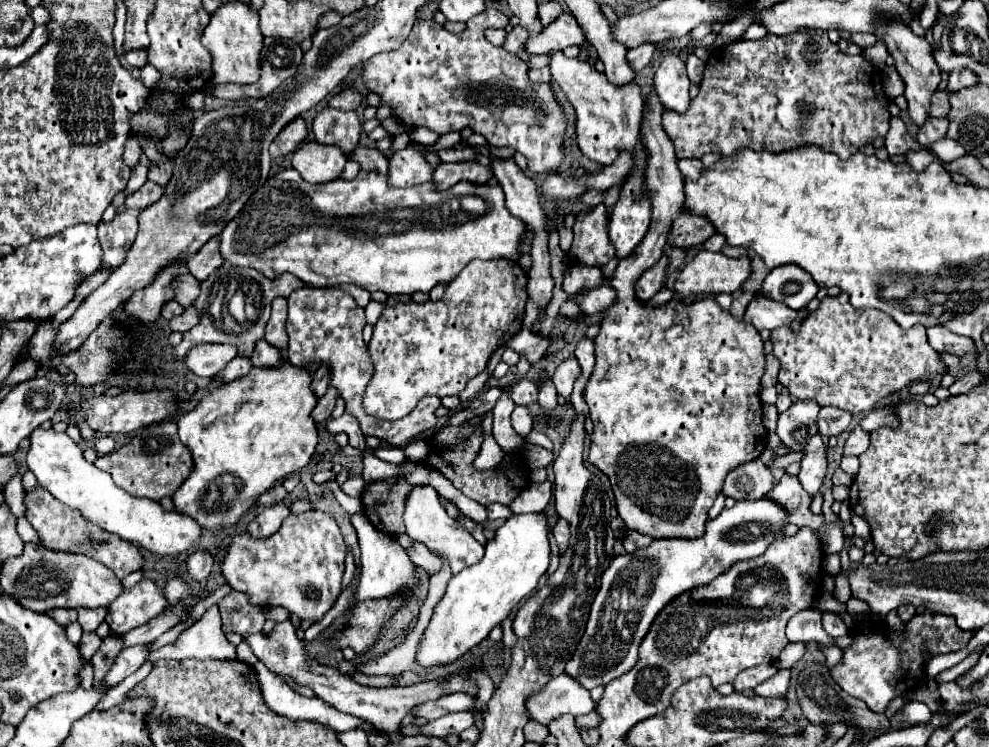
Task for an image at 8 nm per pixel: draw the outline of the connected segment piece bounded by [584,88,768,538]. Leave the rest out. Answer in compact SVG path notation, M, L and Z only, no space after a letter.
M654 88L650 92L648 106L650 108L648 108L648 112L642 118L642 142L644 142L644 146L648 150L646 186L650 190L650 200L652 200L652 222L650 222L648 234L640 242L640 246L628 258L622 258L620 260L620 264L618 264L618 268L614 272L614 278L610 280L610 284L616 288L618 300L614 302L612 308L608 308L604 312L600 334L594 340L596 342L596 366L594 366L594 372L592 372L592 376L590 376L590 380L588 380L586 388L584 388L584 400L586 400L588 408L590 408L590 420L594 422L594 434L592 434L592 444L590 444L588 460L594 466L598 466L610 478L612 490L614 490L614 496L616 496L616 508L618 508L618 514L624 520L626 528L636 530L640 534L648 534L652 538L700 538L700 534L704 534L704 526L708 522L708 510L714 504L716 496L720 494L722 482L724 482L728 470L738 468L744 462L756 460L764 452L764 448L766 448L768 432L766 432L766 428L762 424L762 400L760 400L760 378L764 374L764 342L762 342L758 330L752 324L734 320L730 316L730 312L722 310L716 304L716 298L712 298L712 296L706 296L706 298L696 300L692 304L682 304L680 300L674 300L672 298L664 306L646 308L636 298L636 294L634 294L634 282L636 282L636 278L662 258L664 246L666 246L666 240L668 240L668 234L670 234L670 228L672 228L672 220L682 212L682 206L684 206L684 176L678 170L678 158L674 154L674 146L672 146L672 142L666 138L666 134L662 130L660 118L662 118L664 106L660 104Z

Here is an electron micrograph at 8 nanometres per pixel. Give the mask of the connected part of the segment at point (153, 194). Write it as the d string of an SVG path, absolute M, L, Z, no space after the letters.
M148 180L136 194L132 194L132 196L126 198L126 208L144 210L146 206L152 206L156 200L160 200L162 194L164 194L164 188Z

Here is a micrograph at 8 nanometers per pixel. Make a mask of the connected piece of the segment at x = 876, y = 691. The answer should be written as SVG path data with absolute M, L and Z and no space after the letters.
M924 612L914 616L906 624L904 636L890 636L888 634L874 634L874 636L857 636L855 630L850 632L854 636L854 644L843 649L842 662L830 672L832 678L840 684L842 690L846 690L850 696L864 700L870 710L884 712L888 702L894 696L904 694L906 690L914 688L922 676L924 676L924 658L922 650L930 650L932 656L936 654L948 654L956 652L968 646L972 632L960 630L954 622L954 616L936 614L936 612Z

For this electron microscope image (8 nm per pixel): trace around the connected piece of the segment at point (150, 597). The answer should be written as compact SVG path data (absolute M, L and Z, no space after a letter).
M144 578L134 588L124 590L108 608L106 622L112 632L124 634L142 624L148 624L152 618L160 616L168 606L164 590L152 580Z

